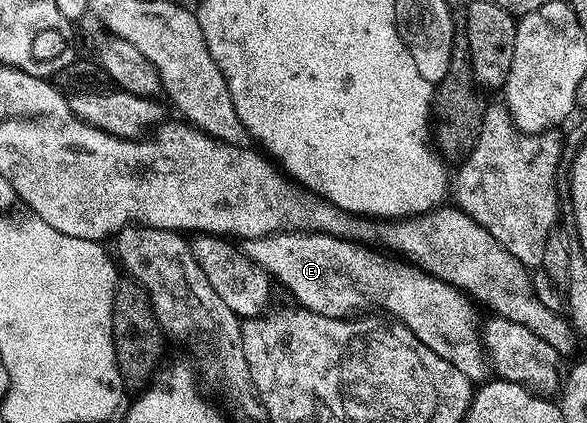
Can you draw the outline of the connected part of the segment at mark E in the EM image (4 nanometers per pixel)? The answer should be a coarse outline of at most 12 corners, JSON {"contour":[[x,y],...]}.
{"contour":[[327,232],[245,239],[302,305],[387,310],[466,378],[487,377],[472,304]]}

